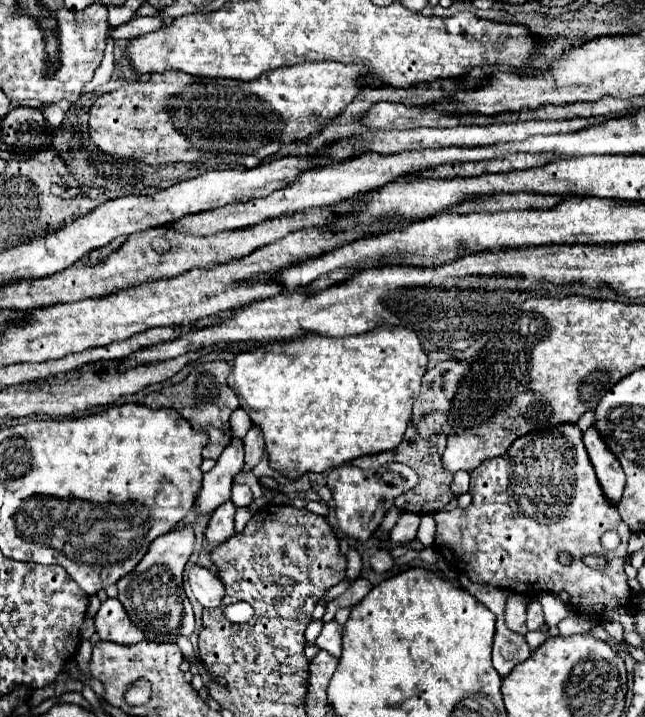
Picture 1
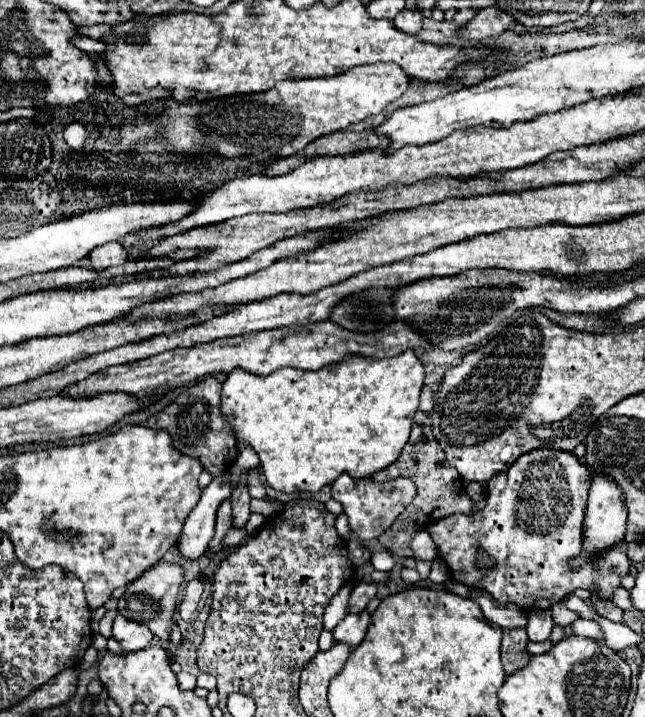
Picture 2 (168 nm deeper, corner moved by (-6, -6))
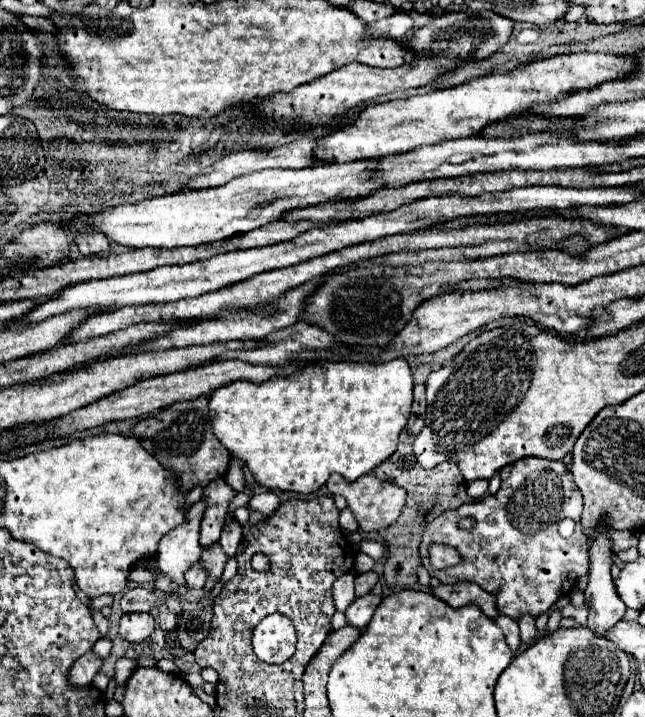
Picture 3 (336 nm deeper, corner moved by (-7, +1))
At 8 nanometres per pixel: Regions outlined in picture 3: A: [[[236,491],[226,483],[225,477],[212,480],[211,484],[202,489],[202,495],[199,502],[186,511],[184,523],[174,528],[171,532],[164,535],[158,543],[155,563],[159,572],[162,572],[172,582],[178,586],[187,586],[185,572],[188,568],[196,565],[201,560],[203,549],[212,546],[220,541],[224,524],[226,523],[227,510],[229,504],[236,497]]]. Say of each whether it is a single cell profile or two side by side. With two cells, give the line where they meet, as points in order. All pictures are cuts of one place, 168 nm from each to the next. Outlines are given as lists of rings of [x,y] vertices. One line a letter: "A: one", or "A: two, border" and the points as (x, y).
A: two, border (200, 499), (204, 502), (204, 509), (199, 525), (198, 540), (203, 548)

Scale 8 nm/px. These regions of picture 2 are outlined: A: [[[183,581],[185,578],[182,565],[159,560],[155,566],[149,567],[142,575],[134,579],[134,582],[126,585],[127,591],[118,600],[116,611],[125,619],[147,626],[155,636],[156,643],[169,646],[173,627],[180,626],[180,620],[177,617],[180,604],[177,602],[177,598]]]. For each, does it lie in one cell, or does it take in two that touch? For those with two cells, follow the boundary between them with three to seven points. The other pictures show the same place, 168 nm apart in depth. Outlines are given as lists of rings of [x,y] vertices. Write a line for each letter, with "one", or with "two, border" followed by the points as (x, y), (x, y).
A: one

